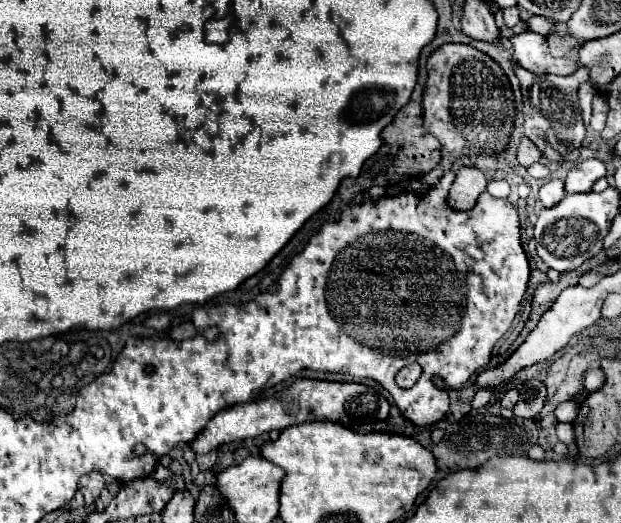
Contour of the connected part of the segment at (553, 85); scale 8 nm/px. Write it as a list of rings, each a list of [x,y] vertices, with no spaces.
[[[516,65],[516,75],[522,85],[524,93],[524,135],[542,151],[544,157],[550,161],[572,161],[580,155],[580,143],[586,135],[580,103],[578,103],[578,89],[582,83],[588,83],[588,71],[584,65],[568,77],[558,75],[536,75]]]

